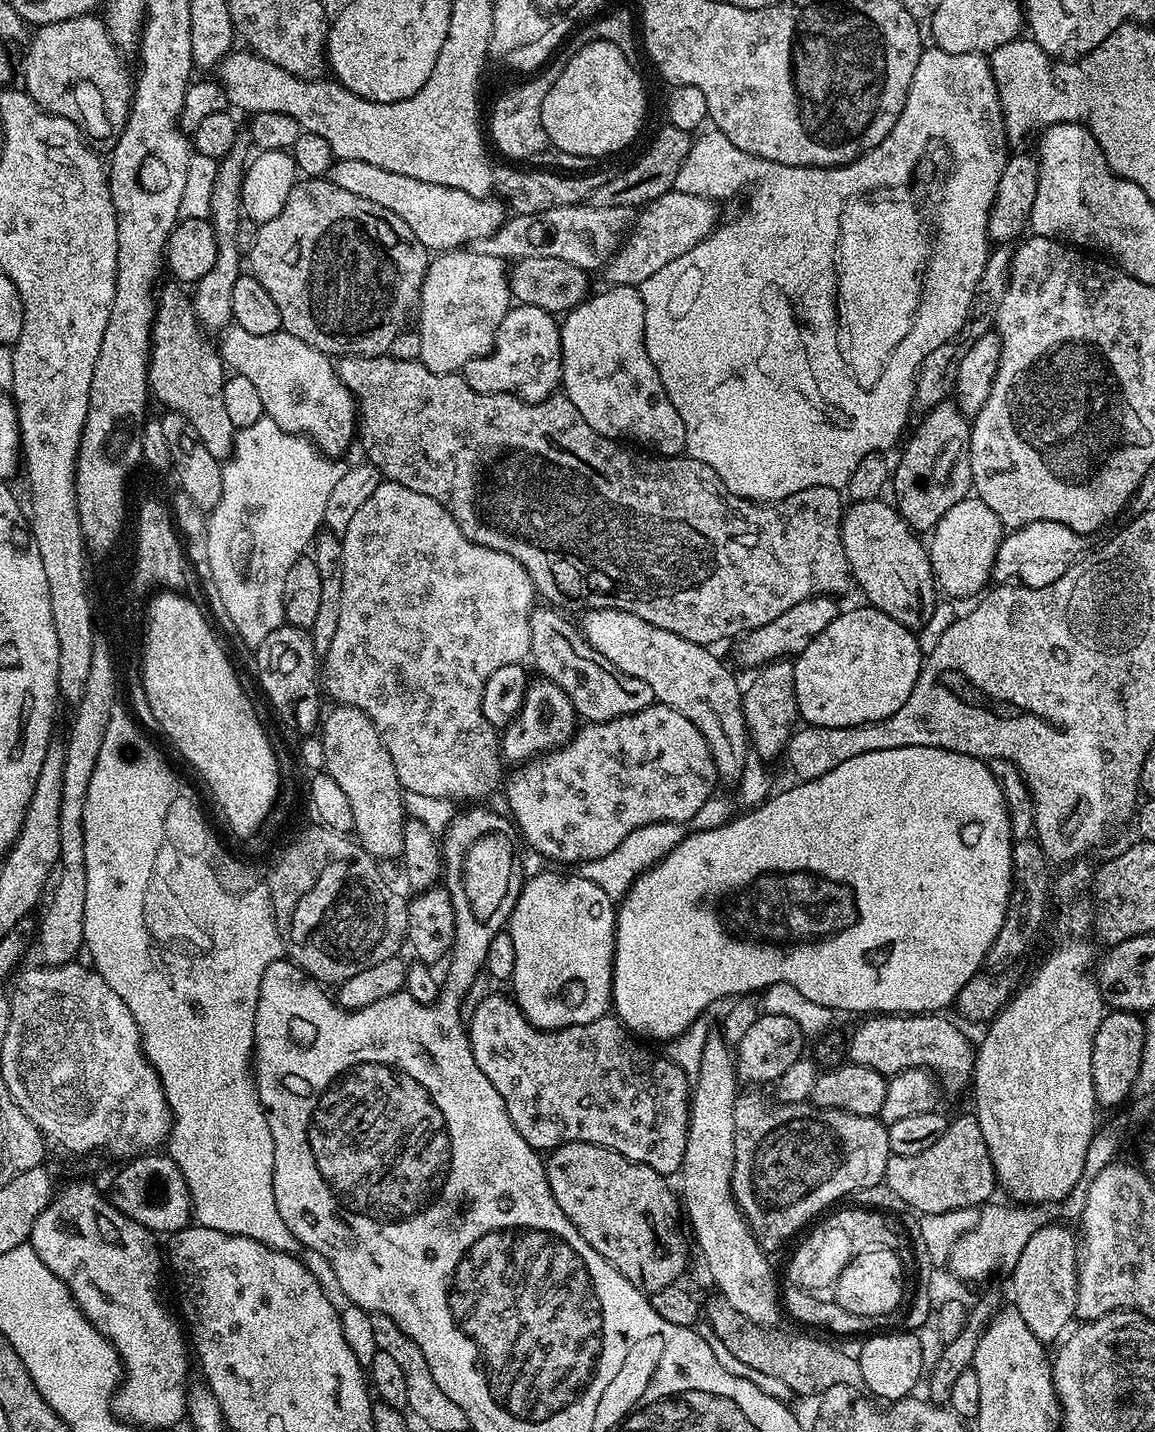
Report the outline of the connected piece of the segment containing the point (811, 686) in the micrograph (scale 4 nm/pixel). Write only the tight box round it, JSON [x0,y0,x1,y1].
[794,606,922,728]

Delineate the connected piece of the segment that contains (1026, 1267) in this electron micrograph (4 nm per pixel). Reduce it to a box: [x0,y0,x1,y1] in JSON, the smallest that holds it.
[1010,1222,1080,1346]

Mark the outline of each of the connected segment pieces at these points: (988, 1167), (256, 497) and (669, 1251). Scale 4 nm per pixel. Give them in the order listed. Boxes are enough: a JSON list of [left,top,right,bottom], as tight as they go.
[[883,1114,998,1216],[207,416,345,646],[546,1142,690,1294]]

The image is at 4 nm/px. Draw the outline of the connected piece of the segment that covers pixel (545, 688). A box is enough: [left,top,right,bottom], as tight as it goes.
[500,678,578,762]

